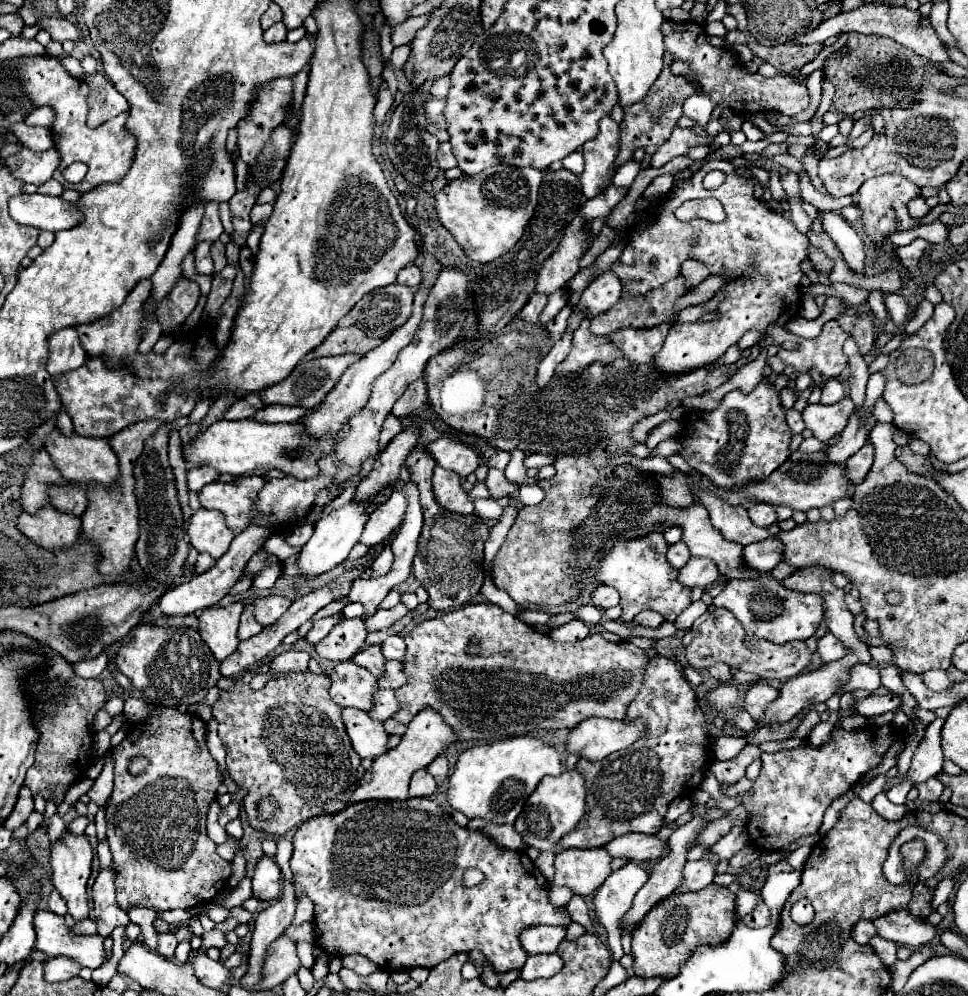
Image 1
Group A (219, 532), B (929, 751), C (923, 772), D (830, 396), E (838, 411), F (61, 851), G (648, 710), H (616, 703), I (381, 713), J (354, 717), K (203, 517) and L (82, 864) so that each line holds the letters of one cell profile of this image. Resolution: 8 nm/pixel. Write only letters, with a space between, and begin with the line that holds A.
A K
B C
D
E
F L
G
H
I
J

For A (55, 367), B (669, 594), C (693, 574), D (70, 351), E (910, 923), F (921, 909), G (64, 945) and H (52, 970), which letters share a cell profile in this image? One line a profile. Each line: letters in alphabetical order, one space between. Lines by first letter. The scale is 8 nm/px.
A D
B
C
E
F
G
H

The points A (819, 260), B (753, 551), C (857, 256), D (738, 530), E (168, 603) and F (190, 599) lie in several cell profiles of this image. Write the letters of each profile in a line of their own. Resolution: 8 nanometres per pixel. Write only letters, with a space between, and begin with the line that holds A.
A
B
C
D
E F

